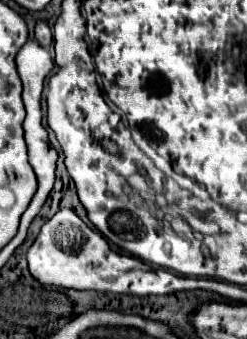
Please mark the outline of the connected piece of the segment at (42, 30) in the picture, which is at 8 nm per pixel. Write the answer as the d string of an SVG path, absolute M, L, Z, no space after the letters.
M39 21L39 23L35 25L35 39L37 39L43 47L49 47L49 45L51 45L53 35L51 35L51 29L47 27L45 21Z

